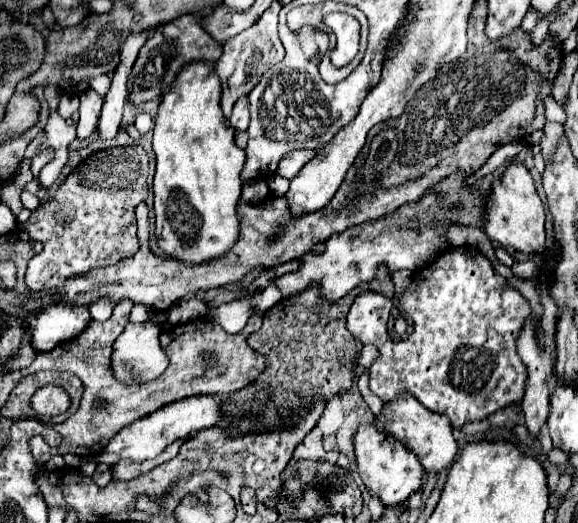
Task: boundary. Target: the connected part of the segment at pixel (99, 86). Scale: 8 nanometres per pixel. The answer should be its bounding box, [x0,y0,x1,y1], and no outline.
[91,76,111,96]

